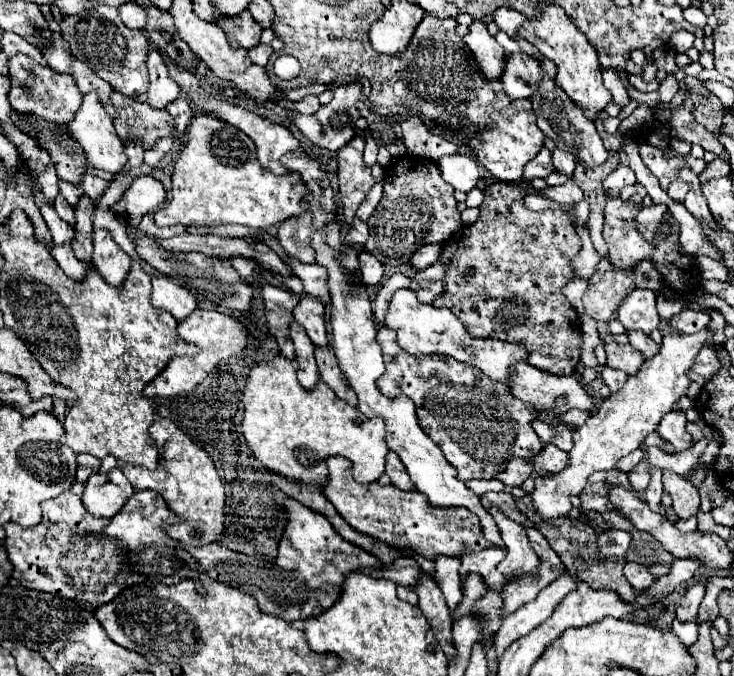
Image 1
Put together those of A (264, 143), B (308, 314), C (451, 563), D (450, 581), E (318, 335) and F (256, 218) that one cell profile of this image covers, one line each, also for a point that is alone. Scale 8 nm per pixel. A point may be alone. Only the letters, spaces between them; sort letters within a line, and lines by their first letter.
A
B E
C D
F

